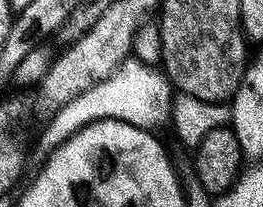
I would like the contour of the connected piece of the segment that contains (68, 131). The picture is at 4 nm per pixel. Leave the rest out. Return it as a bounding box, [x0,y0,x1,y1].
[36,55,174,163]

